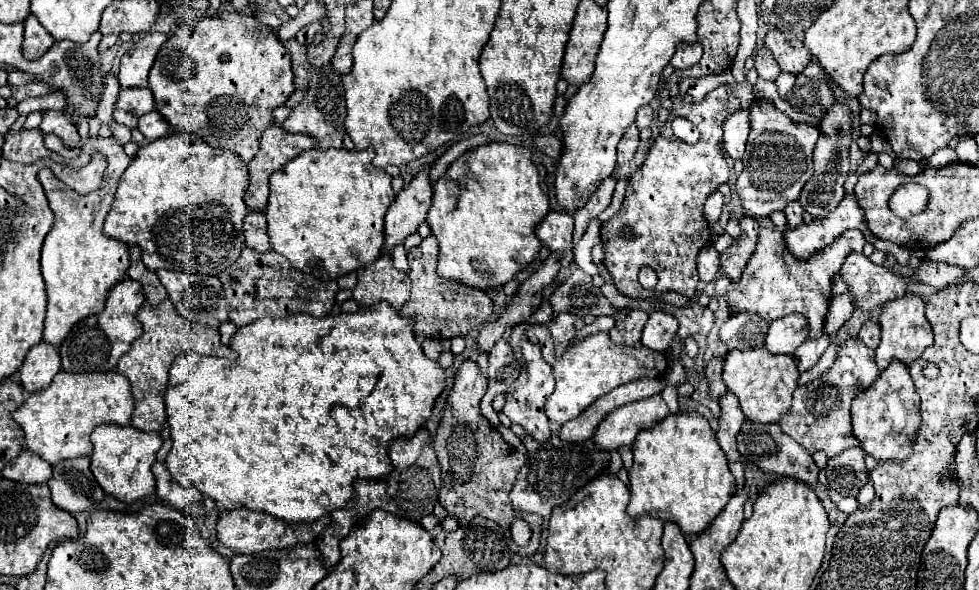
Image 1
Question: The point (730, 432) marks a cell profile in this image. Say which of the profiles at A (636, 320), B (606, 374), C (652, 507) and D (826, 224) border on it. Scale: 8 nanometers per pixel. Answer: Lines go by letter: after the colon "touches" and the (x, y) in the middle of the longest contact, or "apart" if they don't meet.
A: apart
B: apart
C: touches (726, 459)
D: apart

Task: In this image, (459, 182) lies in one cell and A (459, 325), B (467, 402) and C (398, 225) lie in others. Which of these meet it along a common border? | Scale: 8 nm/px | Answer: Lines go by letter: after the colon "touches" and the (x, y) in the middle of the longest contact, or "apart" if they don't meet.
A: touches (449, 279)
B: apart
C: touches (431, 202)

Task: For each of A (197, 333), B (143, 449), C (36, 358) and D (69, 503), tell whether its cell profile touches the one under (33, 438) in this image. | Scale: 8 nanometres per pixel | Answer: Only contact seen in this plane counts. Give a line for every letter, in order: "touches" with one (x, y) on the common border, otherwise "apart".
A: touches (131, 392)
B: touches (97, 427)
C: touches (49, 385)
D: touches (70, 459)

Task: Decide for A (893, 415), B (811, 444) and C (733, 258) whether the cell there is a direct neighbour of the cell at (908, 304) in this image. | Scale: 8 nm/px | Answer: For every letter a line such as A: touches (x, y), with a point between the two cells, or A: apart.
A: touches (897, 360)
B: touches (875, 362)
C: apart

